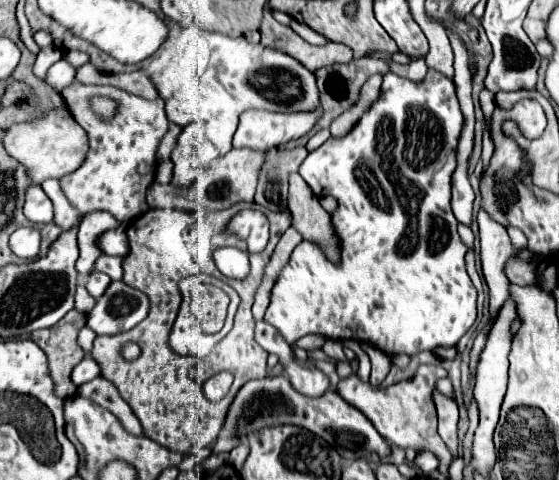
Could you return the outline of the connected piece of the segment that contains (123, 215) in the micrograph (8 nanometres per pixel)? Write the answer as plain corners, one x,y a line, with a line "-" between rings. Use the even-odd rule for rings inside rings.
72,81
72,85
62,91
62,97
72,117
88,133
90,141
90,151
86,155
84,165
60,179
66,197
74,203
74,207
78,207
80,215
104,209
110,211
122,223
134,221
138,215
148,211
146,191
154,181
156,151
170,127
164,113
164,101
160,97
154,101
146,101
116,87
90,87
80,85
76,81
-
94,97
106,97
116,101
116,113
112,119
100,119
94,113
90,105

